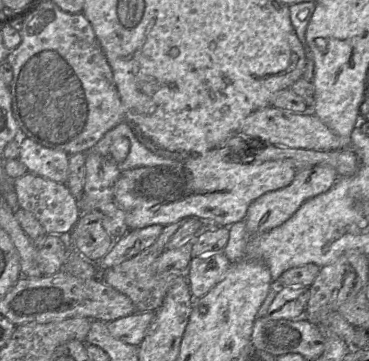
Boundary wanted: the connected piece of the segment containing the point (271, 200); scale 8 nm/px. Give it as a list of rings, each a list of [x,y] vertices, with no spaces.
[[[318,165],[298,170],[288,186],[267,192],[249,205],[243,220],[247,231],[250,234],[260,234],[279,227],[291,218],[304,202],[330,190],[337,178],[337,172],[330,166]]]

